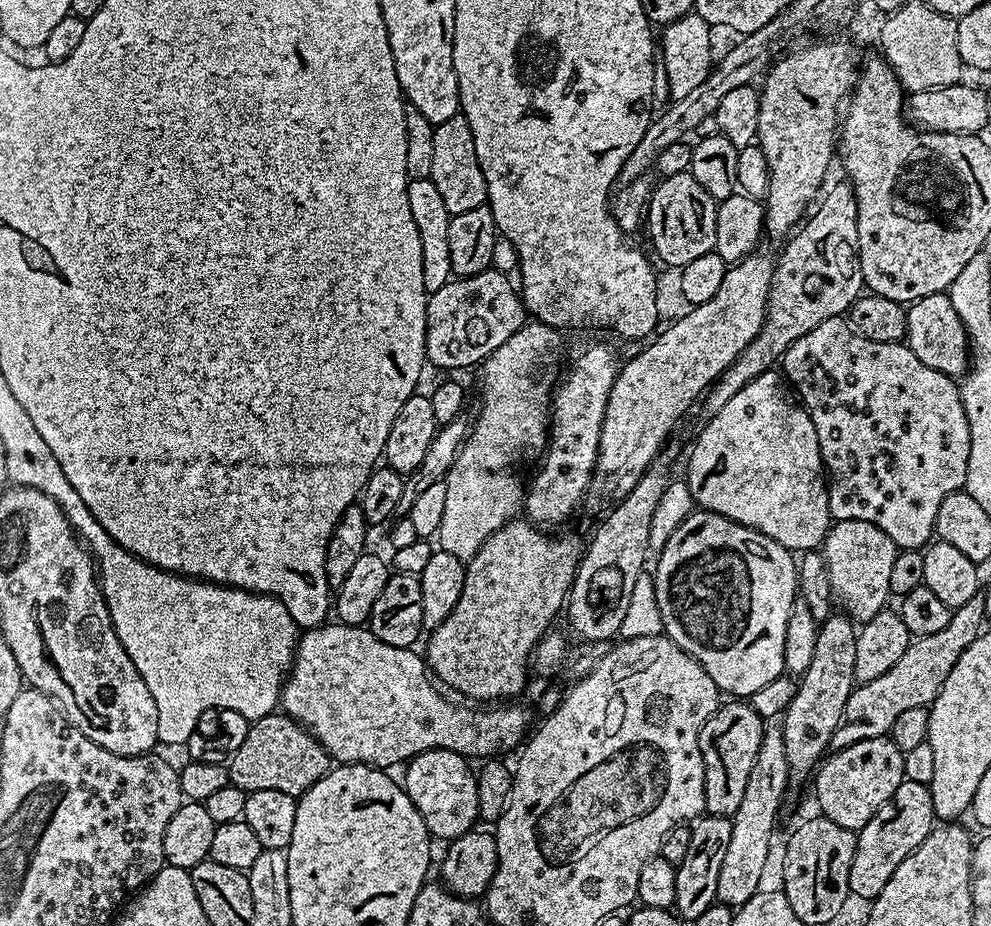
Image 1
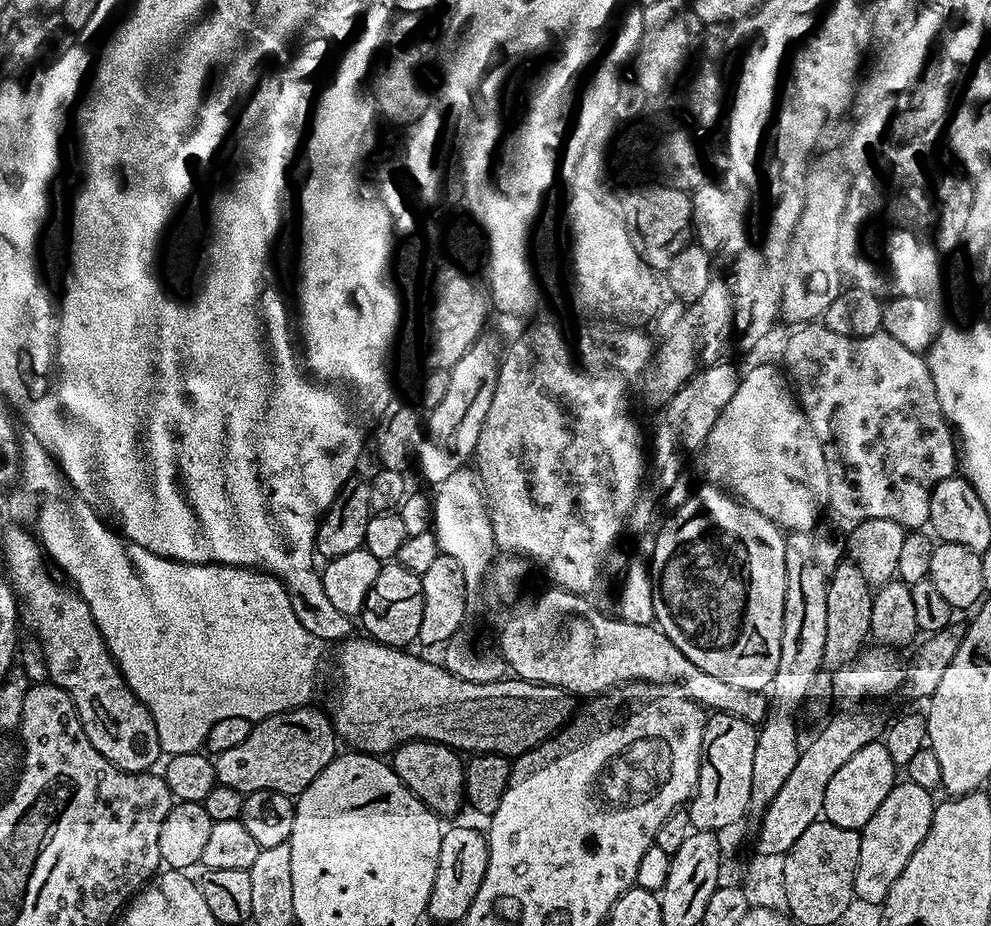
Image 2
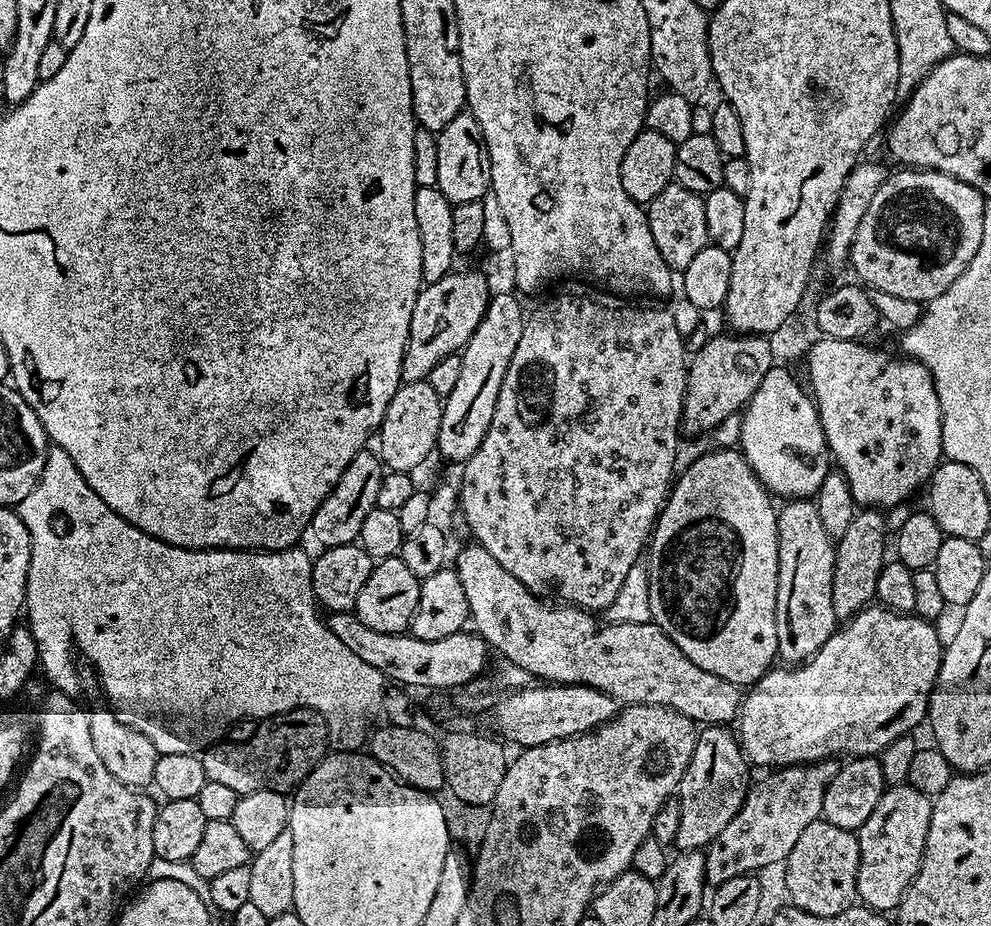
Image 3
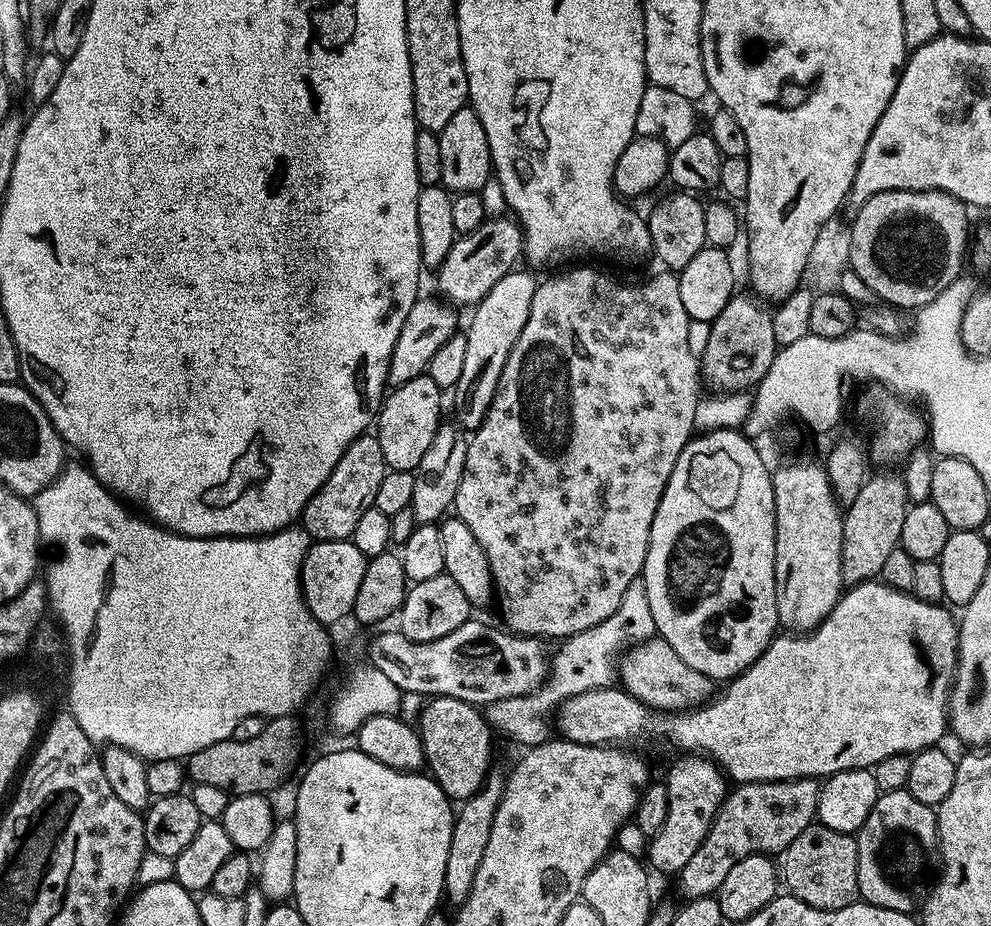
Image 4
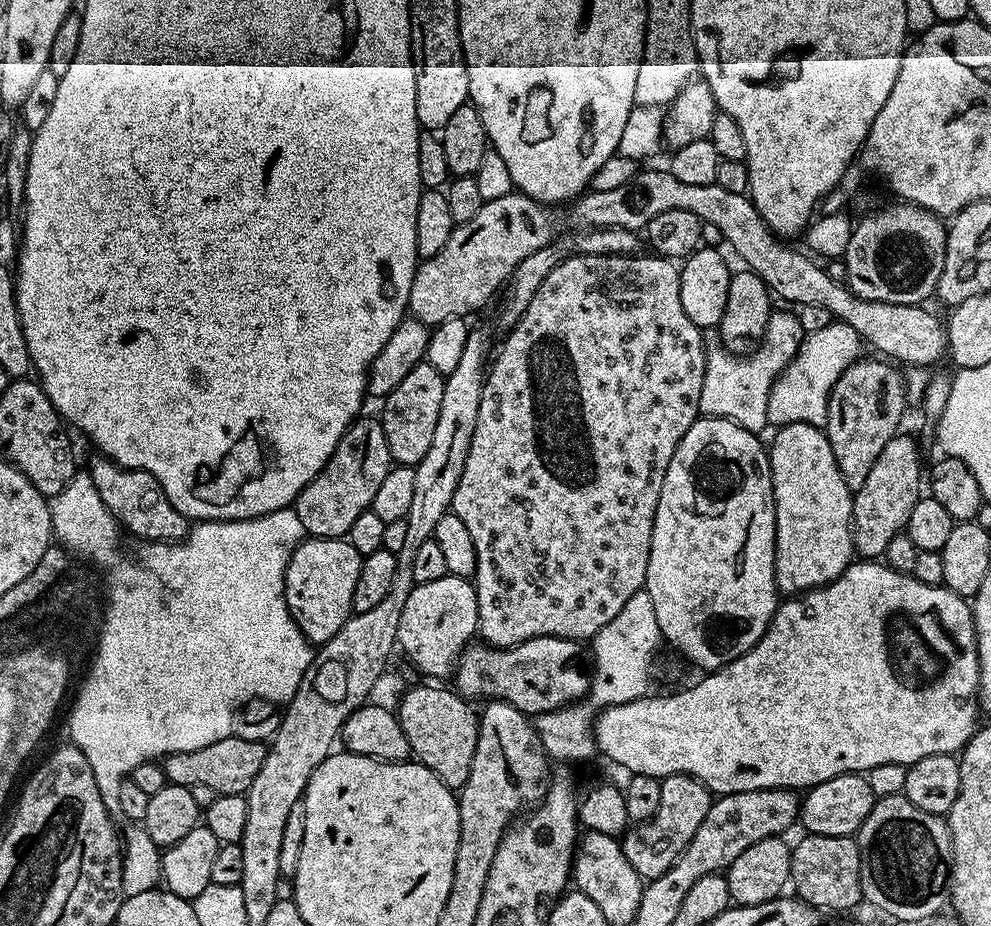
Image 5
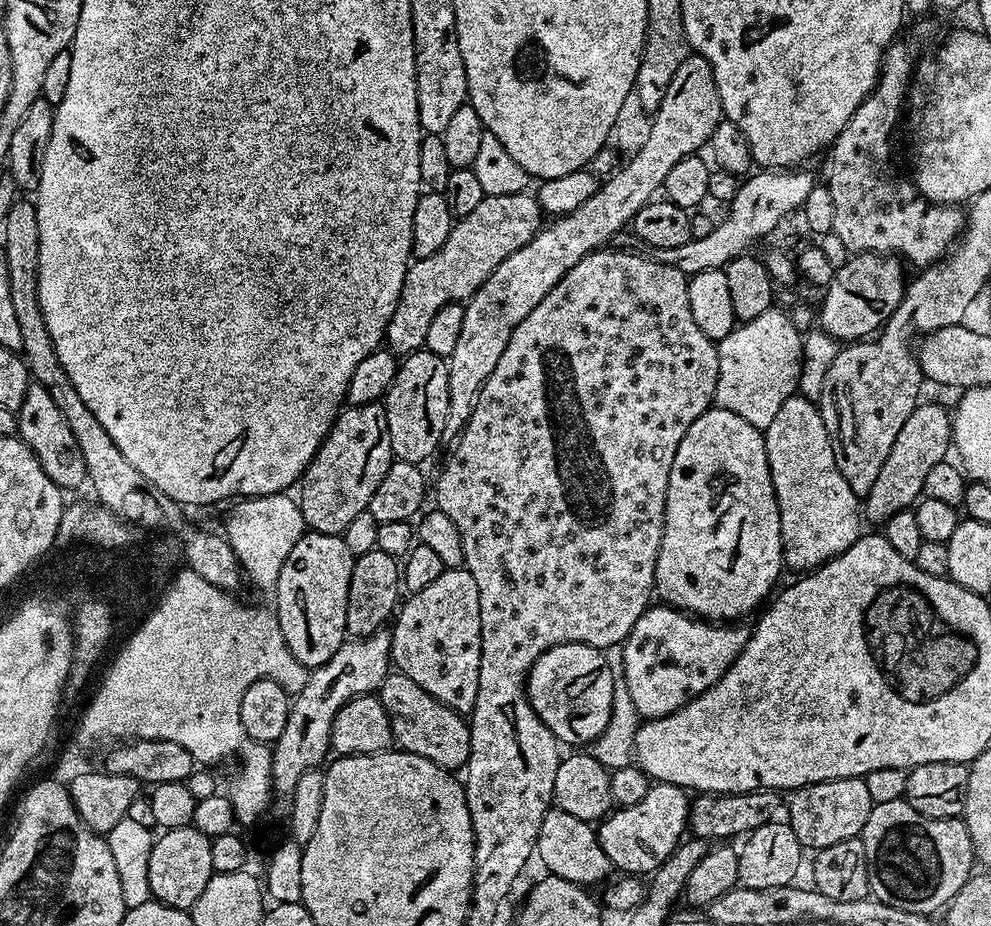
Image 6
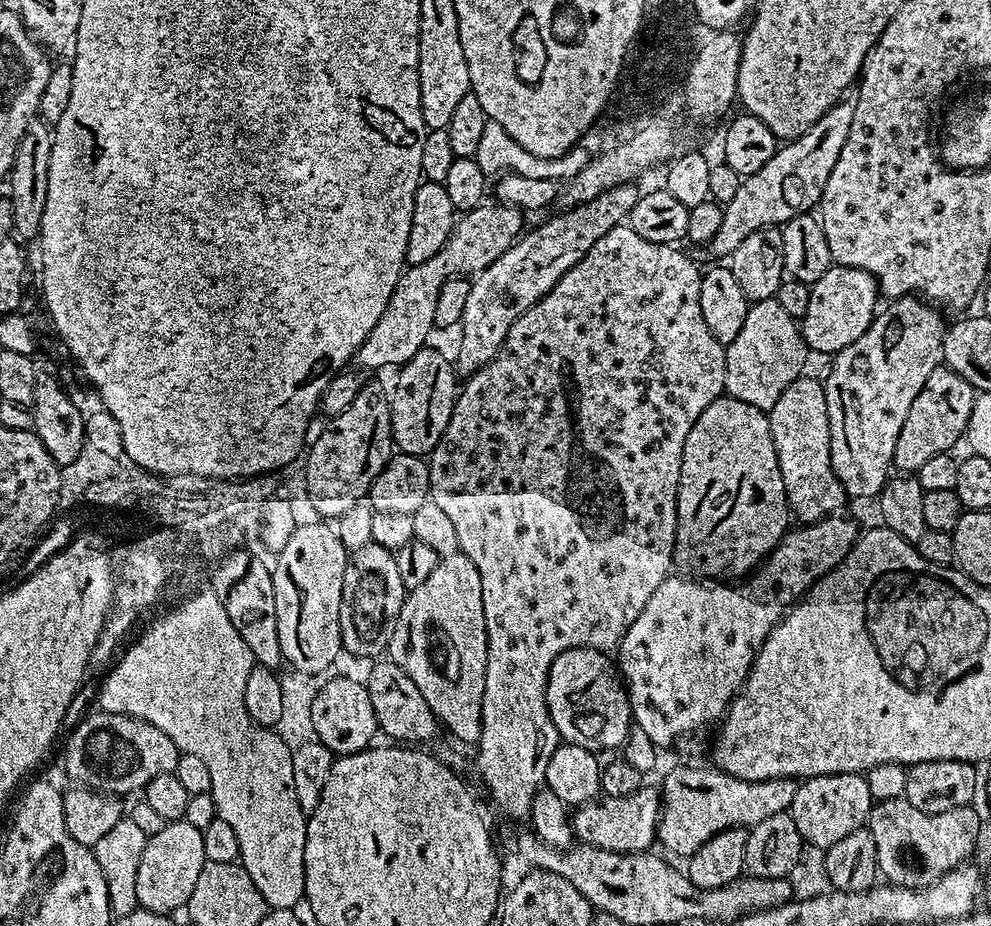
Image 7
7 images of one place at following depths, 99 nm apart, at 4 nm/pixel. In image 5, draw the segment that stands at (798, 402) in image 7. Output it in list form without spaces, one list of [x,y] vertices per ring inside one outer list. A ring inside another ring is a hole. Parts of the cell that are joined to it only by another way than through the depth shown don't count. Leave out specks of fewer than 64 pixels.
[[[806,422],[785,424],[775,429],[776,437],[768,448],[772,471],[772,493],[776,507],[776,587],[784,594],[811,592],[835,580],[854,560],[852,546],[853,489],[838,470],[834,450],[823,427]]]

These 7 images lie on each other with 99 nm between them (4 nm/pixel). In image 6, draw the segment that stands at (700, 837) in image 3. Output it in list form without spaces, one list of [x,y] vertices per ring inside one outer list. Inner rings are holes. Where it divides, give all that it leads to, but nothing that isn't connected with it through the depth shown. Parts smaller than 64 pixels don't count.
[[[656,782],[646,794],[646,798],[642,798],[642,802],[636,803],[635,806],[616,808],[609,812],[603,820],[599,821],[598,835],[602,850],[606,850],[606,858],[610,858],[613,869],[637,878],[647,877],[659,870],[666,862],[666,858],[671,856],[673,850],[685,839],[686,829],[689,827],[689,811],[690,796],[685,789],[673,784]]]

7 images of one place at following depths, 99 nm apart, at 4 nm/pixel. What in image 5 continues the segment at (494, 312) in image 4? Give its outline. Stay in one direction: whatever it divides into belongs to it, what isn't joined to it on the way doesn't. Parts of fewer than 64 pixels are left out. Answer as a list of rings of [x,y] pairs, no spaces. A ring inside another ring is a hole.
[[[610,227],[580,230],[584,232],[568,232],[560,235],[560,233],[553,237],[550,244],[546,247],[540,248],[534,254],[524,259],[519,266],[516,267],[515,276],[512,282],[514,286],[510,294],[510,302],[512,309],[509,310],[509,321],[516,321],[524,312],[526,306],[529,305],[530,300],[537,293],[541,282],[554,270],[554,266],[566,261],[571,256],[606,256],[606,255],[637,255],[644,246],[641,235],[637,232],[630,231],[626,227]]]

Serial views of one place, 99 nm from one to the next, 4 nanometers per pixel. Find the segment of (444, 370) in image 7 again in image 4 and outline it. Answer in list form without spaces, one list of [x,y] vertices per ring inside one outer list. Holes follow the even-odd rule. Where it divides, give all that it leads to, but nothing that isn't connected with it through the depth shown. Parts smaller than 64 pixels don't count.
[[[427,373],[389,391],[376,419],[376,435],[382,446],[385,467],[389,471],[415,471],[422,456],[433,444],[434,434],[442,422],[442,398],[443,391]]]

